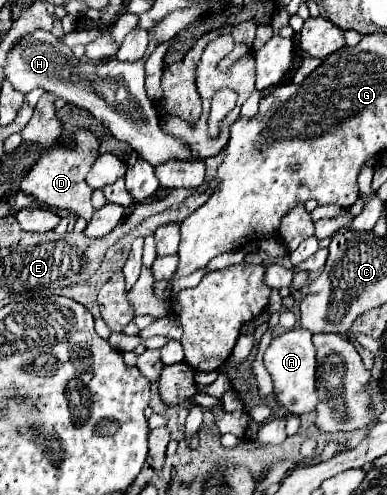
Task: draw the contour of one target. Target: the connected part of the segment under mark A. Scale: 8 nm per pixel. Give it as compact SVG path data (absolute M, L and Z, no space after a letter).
M292 328L280 332L272 338L266 354L264 366L274 380L274 394L278 404L292 416L300 416L306 412L314 412L318 406L318 392L316 392L316 350L312 344L312 334L302 328Z

